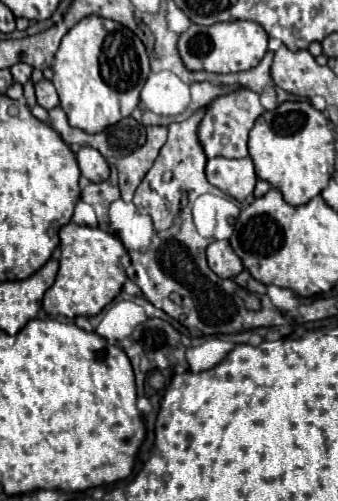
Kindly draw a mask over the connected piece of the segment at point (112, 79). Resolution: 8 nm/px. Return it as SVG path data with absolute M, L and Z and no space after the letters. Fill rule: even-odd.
M88 16L68 30L60 42L52 68L52 84L56 86L60 108L66 112L68 122L90 134L102 132L130 116L138 108L142 84L150 74L142 40L126 26L102 16Z

